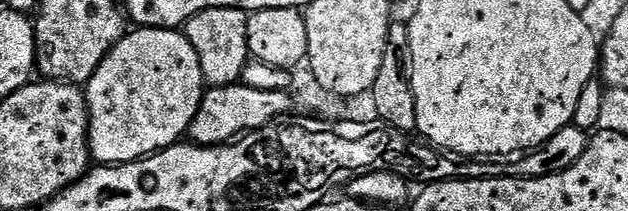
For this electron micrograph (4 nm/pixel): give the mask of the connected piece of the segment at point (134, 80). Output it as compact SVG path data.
M143 28L131 31L123 36L122 41L107 54L104 62L96 70L96 74L85 85L86 102L90 106L90 153L99 165L131 164L133 160L142 160L146 156L152 156L156 152L162 152L166 148L179 143L189 133L190 123L196 118L196 114L202 105L204 95L204 81L201 68L201 58L194 49L192 42L181 31L173 28Z

